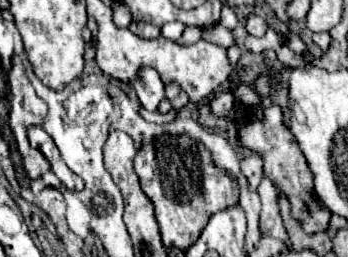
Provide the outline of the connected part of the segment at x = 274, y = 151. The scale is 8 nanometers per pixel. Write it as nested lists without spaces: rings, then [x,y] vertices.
[[[271,104],[265,110],[265,120],[263,122],[245,122],[243,128],[239,130],[239,140],[241,140],[243,146],[247,146],[249,150],[253,150],[259,156],[263,156],[263,160],[265,160],[265,176],[269,176],[275,182],[275,186],[279,188],[279,192],[289,198],[291,208],[293,208],[293,216],[301,220],[305,232],[327,230],[331,212],[325,206],[321,206],[317,202],[317,198],[315,198],[311,170],[307,168],[307,160],[305,160],[303,152],[299,150],[299,146],[295,144],[295,138],[291,136],[289,128],[283,124],[281,108]]]

